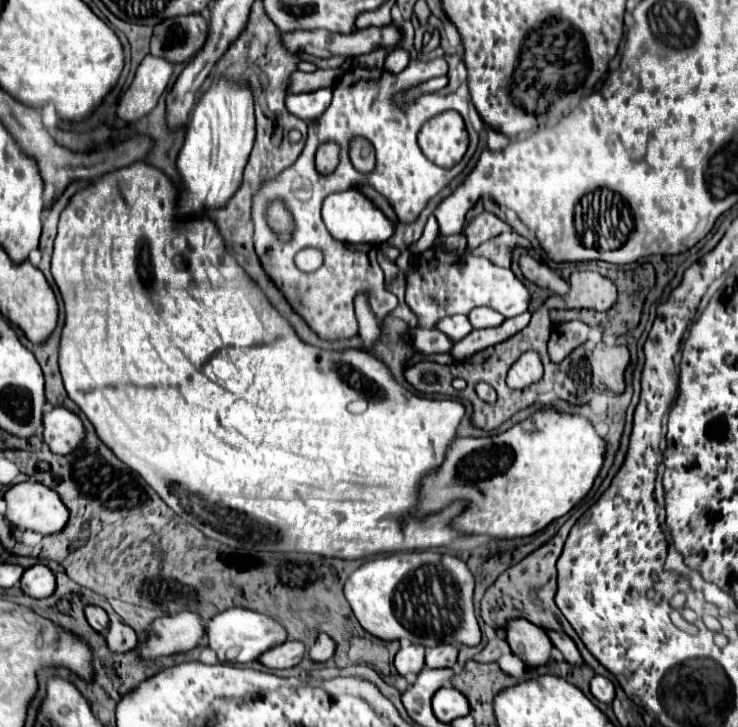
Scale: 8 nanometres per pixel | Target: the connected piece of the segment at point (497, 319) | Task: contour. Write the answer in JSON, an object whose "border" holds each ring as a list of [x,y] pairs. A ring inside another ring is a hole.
{"border":[[[476,307],[476,309],[470,311],[468,317],[470,317],[472,325],[478,327],[478,329],[498,327],[498,325],[502,325],[502,321],[504,321],[504,317],[502,317],[500,313],[492,311],[492,309],[488,309],[488,307]]]}

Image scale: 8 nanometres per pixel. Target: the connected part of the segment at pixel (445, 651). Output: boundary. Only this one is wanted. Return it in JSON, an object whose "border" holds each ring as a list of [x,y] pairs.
{"border":[[[438,645],[426,651],[426,665],[428,667],[454,667],[458,651],[452,645]]]}

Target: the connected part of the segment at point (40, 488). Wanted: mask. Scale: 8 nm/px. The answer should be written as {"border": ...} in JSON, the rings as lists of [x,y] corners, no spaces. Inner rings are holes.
{"border":[[[18,483],[6,491],[8,521],[18,529],[30,529],[40,535],[64,531],[70,519],[68,507],[60,495],[42,483]]]}

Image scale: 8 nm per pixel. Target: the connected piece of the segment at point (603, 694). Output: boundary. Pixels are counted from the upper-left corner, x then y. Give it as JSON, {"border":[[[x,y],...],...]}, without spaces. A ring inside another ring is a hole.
{"border":[[[594,675],[594,679],[590,681],[590,691],[602,703],[612,703],[612,699],[614,699],[614,685],[608,677]]]}

